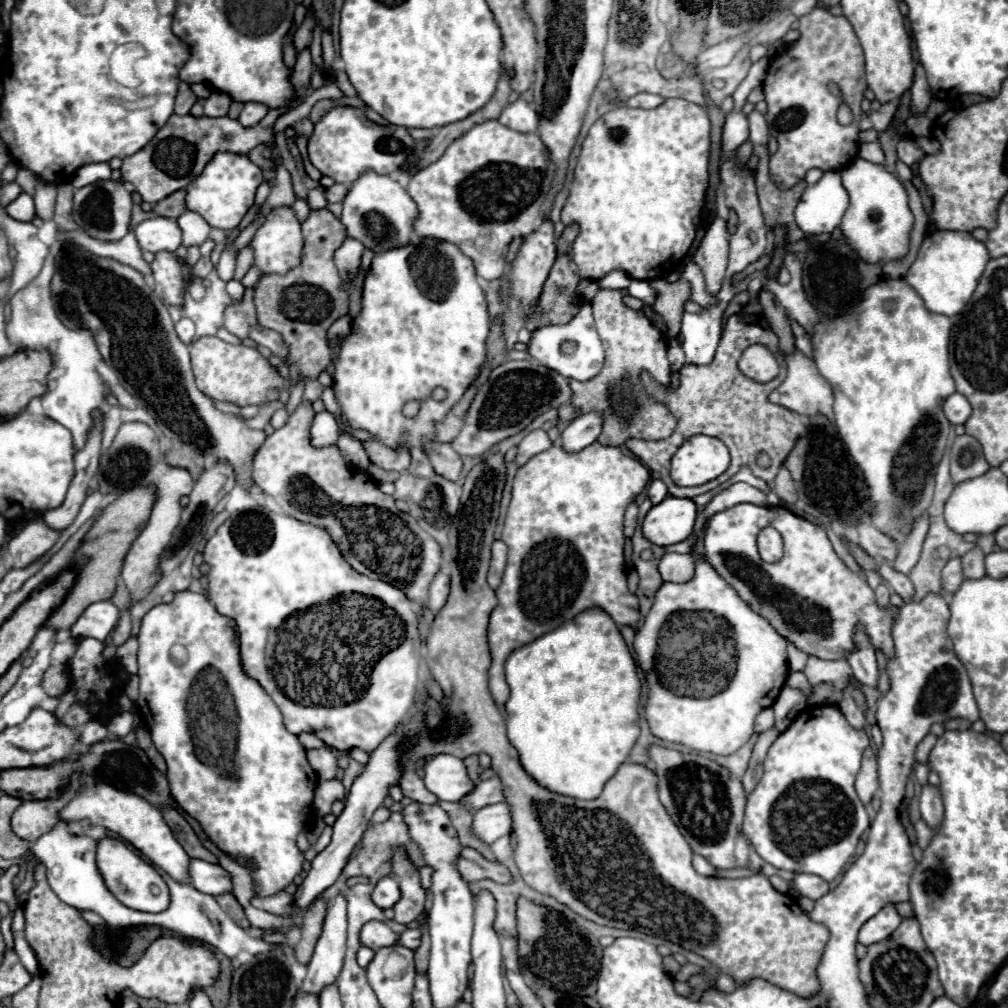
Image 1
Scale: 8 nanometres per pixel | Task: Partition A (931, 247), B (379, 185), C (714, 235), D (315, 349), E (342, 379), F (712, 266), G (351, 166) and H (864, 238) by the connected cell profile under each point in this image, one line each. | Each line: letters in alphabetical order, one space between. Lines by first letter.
A
B
C F
D
E
G
H

